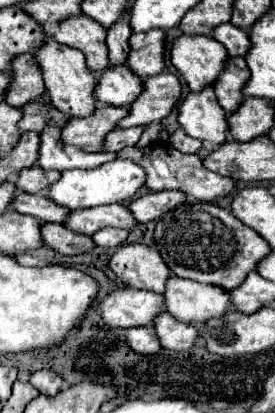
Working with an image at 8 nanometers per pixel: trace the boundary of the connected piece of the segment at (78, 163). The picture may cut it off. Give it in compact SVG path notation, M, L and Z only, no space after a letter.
M48 125L40 135L40 157L38 165L42 169L54 171L68 171L68 169L96 169L102 163L114 161L118 153L86 153L78 147L64 145L60 133L56 133L56 125Z

